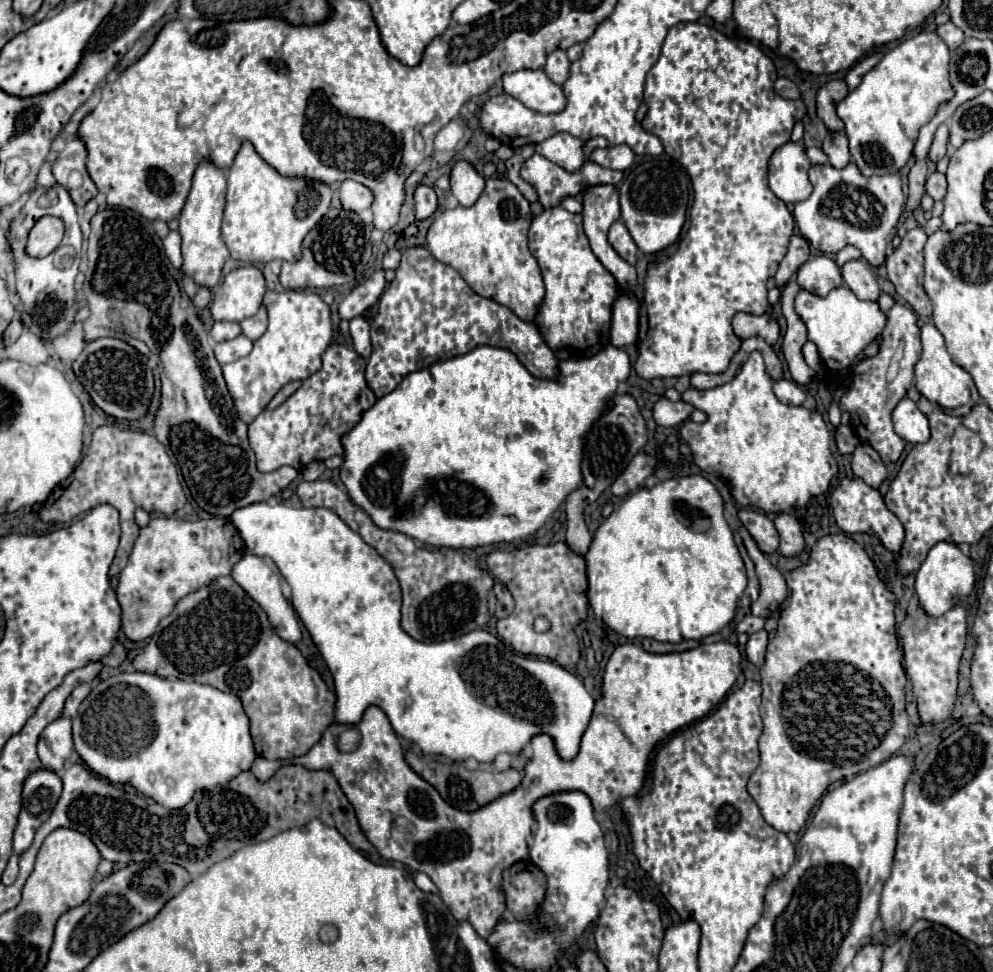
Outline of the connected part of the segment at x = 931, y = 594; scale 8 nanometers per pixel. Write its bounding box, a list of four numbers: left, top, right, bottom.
[915,541,975,617]

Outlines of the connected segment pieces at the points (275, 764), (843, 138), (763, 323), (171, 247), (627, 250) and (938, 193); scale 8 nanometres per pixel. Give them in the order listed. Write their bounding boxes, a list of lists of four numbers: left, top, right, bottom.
[[251,757,281,783],[823,131,849,169],[733,313,779,345],[163,231,183,267],[609,221,637,265],[925,171,947,201]]

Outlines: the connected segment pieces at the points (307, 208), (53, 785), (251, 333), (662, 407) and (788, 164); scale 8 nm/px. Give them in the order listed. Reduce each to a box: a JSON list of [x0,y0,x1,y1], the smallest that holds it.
[[221,141,333,263],[13,767,63,855],[241,305,267,339],[653,397,693,427],[769,143,811,205]]

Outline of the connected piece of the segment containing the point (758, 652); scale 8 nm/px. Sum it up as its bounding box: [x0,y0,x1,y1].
[747,631,767,665]

